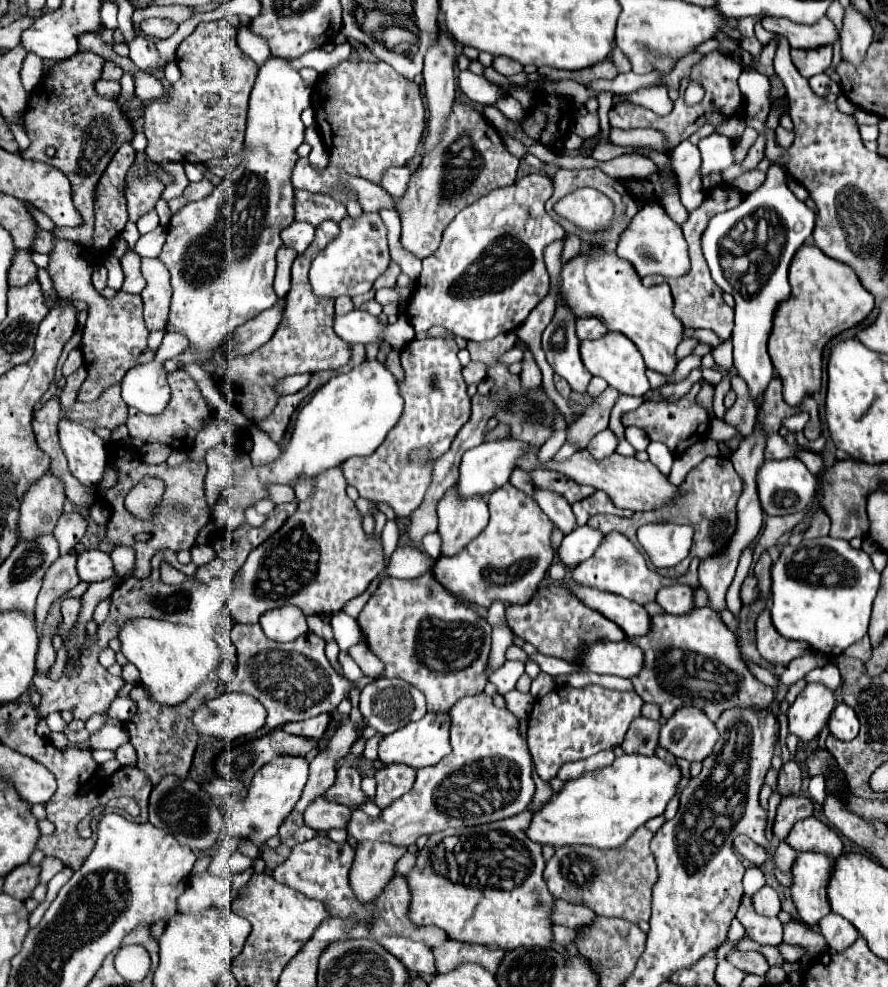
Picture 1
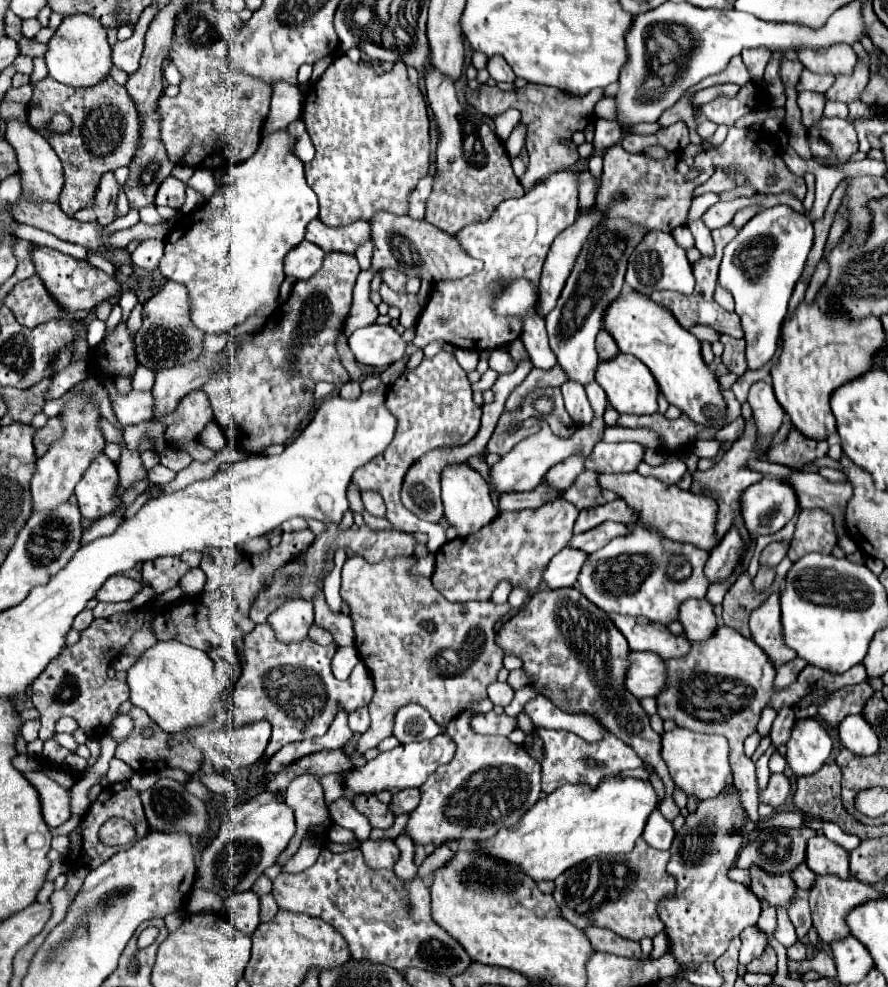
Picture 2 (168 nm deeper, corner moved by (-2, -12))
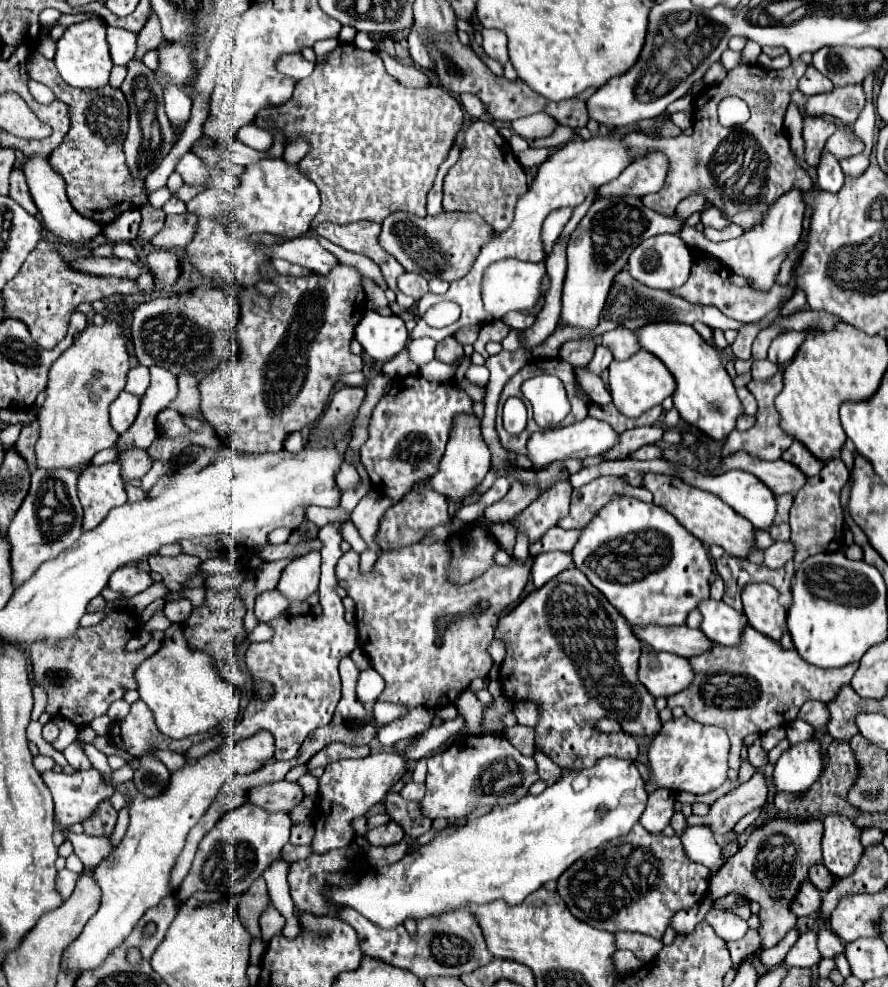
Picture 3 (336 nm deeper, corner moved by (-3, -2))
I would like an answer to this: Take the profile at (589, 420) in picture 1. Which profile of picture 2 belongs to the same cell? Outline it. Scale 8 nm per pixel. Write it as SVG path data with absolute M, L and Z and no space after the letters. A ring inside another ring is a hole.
M573 454L567 460L563 460L561 464L553 466L545 478L551 486L555 486L555 490L563 490L567 484L571 486L571 482L577 478L577 474L581 474L585 470L585 456L583 454Z

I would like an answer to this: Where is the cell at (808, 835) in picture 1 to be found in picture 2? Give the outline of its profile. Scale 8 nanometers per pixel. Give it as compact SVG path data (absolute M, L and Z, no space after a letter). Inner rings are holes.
M823 834L809 838L805 864L815 874L837 874L841 878L849 878L849 852L843 850L839 844L831 842Z

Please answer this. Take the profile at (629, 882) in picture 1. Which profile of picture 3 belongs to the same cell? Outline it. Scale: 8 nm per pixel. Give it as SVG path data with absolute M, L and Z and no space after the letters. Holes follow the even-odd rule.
M634 824L634 828L612 842L606 842L598 846L596 850L586 852L564 876L558 880L558 894L566 902L568 910L582 922L606 930L606 932L640 932L646 936L652 936L656 940L662 938L664 930L670 926L672 916L678 910L688 910L694 904L702 902L708 894L710 884L710 870L702 864L690 862L684 854L682 842L678 836L666 838L662 834L652 834L644 830L640 824Z

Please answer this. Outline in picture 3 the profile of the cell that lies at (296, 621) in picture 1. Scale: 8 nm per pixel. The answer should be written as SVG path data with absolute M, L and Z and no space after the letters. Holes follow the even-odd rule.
M308 552L306 556L292 560L280 576L278 590L290 602L292 614L308 614L310 606L304 602L310 594L318 590L320 578L320 552Z

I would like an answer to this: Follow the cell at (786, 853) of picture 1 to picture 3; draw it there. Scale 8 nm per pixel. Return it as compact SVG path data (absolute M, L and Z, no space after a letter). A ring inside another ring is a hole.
M818 864L818 866L814 866L812 872L810 872L810 882L812 882L820 892L826 892L826 890L830 890L830 888L834 886L836 878L834 878L834 874L832 874L824 864Z

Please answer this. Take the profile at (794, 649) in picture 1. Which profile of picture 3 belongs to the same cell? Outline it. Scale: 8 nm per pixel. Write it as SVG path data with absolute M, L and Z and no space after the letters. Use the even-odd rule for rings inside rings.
M764 582L746 584L742 590L742 604L748 624L772 640L780 640L786 624L786 612L778 604L778 590Z

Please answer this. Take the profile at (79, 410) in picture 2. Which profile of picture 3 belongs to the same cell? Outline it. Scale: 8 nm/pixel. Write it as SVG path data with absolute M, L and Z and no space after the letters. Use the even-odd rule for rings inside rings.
M116 308L100 326L86 326L74 344L52 364L46 400L38 412L40 438L36 442L38 468L84 468L92 456L114 446L118 434L108 424L108 408L126 386L128 344L122 318L126 308Z

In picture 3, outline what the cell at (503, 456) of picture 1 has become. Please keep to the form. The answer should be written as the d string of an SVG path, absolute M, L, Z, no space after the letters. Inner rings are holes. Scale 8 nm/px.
M586 416L584 420L570 424L566 428L554 428L554 430L542 430L534 432L528 440L528 456L532 460L534 468L540 468L544 464L550 464L554 460L566 460L566 458L586 458L586 456L598 456L618 444L618 432L596 418Z

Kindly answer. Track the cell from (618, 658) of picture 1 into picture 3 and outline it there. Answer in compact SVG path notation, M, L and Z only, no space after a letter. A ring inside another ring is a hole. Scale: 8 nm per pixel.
M642 644L638 676L650 694L660 698L686 690L694 680L694 670L688 658L670 652L656 652L654 648L648 648L648 644Z

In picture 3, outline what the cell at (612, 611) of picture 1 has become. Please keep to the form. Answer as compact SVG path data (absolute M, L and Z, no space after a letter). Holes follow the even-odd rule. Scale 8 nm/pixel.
M688 626L676 628L634 628L638 640L644 640L654 650L672 652L684 658L700 656L712 648L712 640L702 632Z

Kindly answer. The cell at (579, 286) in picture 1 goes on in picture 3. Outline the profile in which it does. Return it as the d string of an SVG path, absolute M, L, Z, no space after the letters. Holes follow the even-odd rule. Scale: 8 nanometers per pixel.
M648 324L648 328L640 328L636 334L640 336L640 346L658 356L676 378L678 386L672 400L680 412L680 418L708 438L724 442L736 428L736 420L744 414L744 408L732 378L720 360L720 352L712 344L704 342L700 334L686 324Z

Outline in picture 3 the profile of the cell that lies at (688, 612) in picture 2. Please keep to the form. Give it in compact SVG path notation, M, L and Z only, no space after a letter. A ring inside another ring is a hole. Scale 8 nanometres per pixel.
M712 598L704 600L704 604L698 606L704 620L700 630L714 642L722 646L738 646L742 640L742 632L746 628L746 616L744 612L734 610L732 606L724 602L716 602Z

